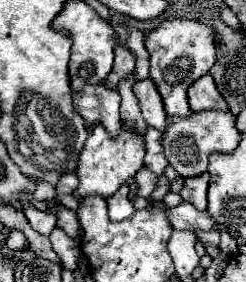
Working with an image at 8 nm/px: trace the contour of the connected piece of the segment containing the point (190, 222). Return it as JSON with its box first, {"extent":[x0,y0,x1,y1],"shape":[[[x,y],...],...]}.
{"extent":[166,202,218,232],"shape":[[[182,202],[180,206],[176,206],[172,210],[166,210],[166,212],[168,212],[168,218],[170,218],[170,224],[176,230],[204,230],[204,232],[210,232],[210,230],[216,230],[216,226],[218,226],[206,210],[200,212],[192,204],[186,204],[186,202]]]}

